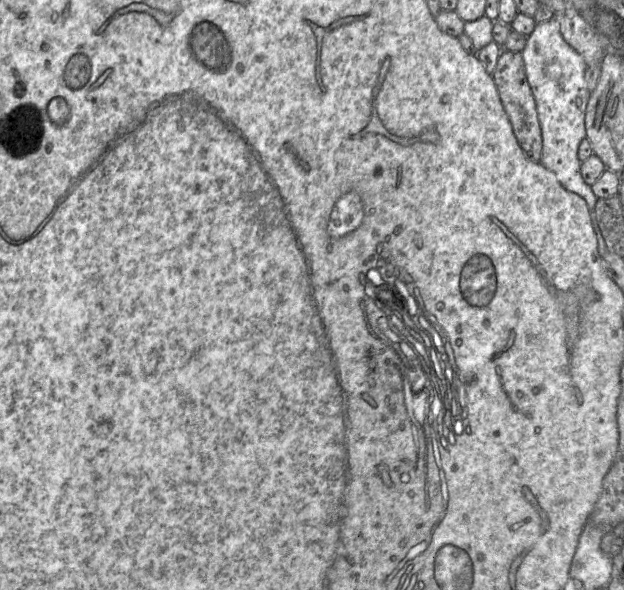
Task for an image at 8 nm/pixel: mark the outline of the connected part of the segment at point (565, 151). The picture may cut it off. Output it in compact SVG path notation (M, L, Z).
M554 17L536 24L521 54L541 126L543 145L540 163L555 175L566 190L582 197L592 214L598 197L583 180L582 163L578 159L578 147L586 137L585 115L591 96L585 80L587 65L583 57L564 40L560 24Z

